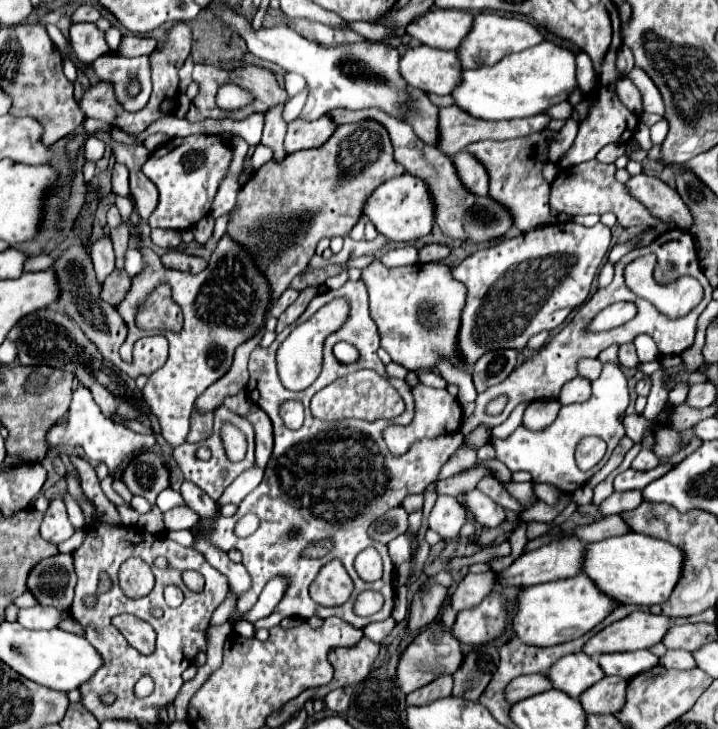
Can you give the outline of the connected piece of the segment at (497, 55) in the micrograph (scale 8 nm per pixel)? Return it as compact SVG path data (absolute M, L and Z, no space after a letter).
M479 13L479 15L475 15L471 33L463 39L457 53L459 53L459 61L465 69L477 69L483 65L495 65L501 57L535 47L541 41L543 41L541 31L537 27L533 27L529 21L523 21L517 17L501 17L495 13Z

